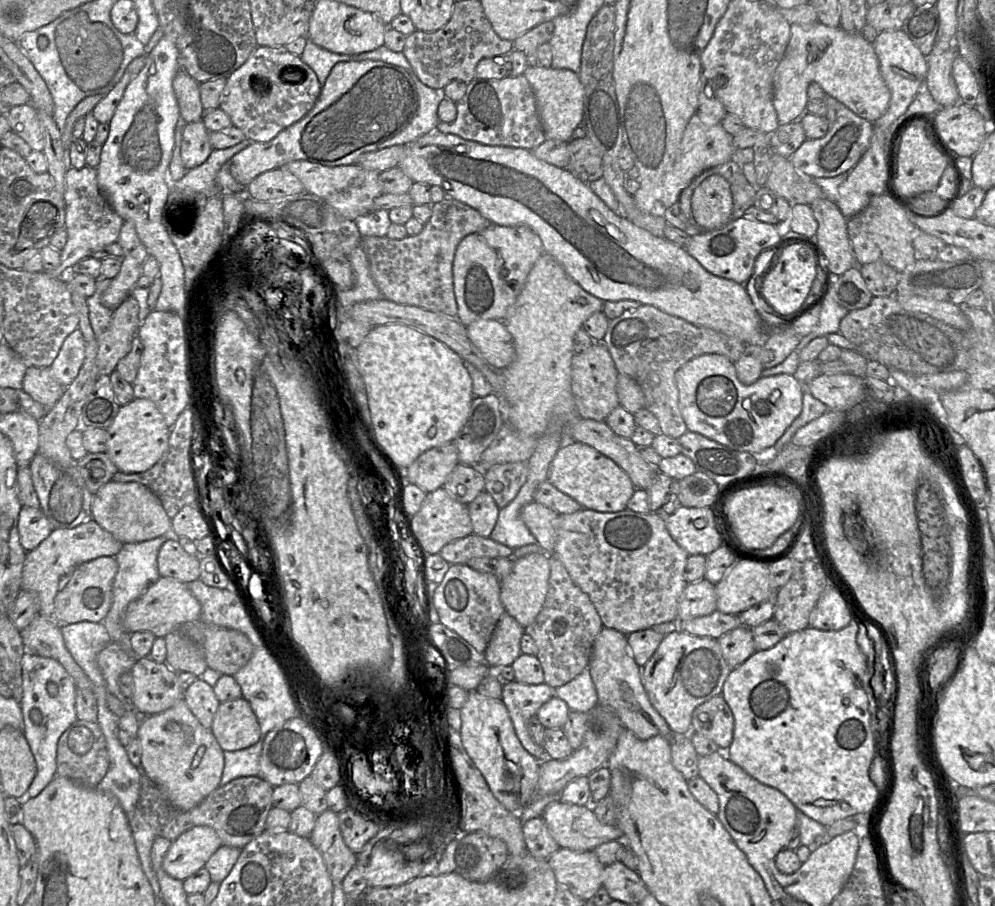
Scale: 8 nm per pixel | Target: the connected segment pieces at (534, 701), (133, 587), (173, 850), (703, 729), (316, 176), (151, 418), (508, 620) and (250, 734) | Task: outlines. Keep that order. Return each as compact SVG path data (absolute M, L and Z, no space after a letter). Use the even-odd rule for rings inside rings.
M515 680L502 686L501 701L507 708L515 733L525 750L538 761L547 757L543 747L532 740L527 724L539 708L554 697L554 689L546 683L528 685Z
M160 536L138 543L125 543L114 556L118 563L118 571L112 585L112 605L103 620L111 641L126 641L131 634L125 633L122 618L128 605L138 599L161 576L158 571L157 557L159 550L168 536Z
M195 826L171 843L162 867L169 876L184 881L203 868L221 846L222 841L213 828Z
M722 695L700 704L692 714L692 732L714 741L725 751L732 743L734 716Z
M305 160L292 161L284 166L304 185L306 192L326 200L344 218L356 220L371 211L374 200L382 195L377 171L366 170L357 164L327 167Z
M134 399L121 406L112 424L106 429L108 434L106 453L123 473L141 473L154 466L168 447L171 428L164 420L158 407L149 399Z
M509 614L498 621L484 652L485 663L492 669L509 666L520 656L520 642L525 629Z
M243 697L220 703L211 731L223 751L249 748L260 738L258 719Z

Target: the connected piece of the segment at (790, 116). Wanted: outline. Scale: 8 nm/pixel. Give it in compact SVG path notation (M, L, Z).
M820 22L811 25L791 25L791 37L785 54L773 75L773 105L780 125L798 121L808 105L807 89L810 83L818 83L826 95L831 96L847 106L855 114L876 122L888 110L891 93L880 71L880 64L874 46L861 33L853 34L839 27L828 27Z

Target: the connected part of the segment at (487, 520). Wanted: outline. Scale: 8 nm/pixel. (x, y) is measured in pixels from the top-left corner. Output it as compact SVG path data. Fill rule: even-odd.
M486 491L481 492L468 505L473 533L484 538L490 538L500 510Z

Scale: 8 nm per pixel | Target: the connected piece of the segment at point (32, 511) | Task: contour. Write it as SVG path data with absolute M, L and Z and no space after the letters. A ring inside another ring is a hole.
M22 506L18 531L20 543L28 552L34 550L54 530L41 508Z

